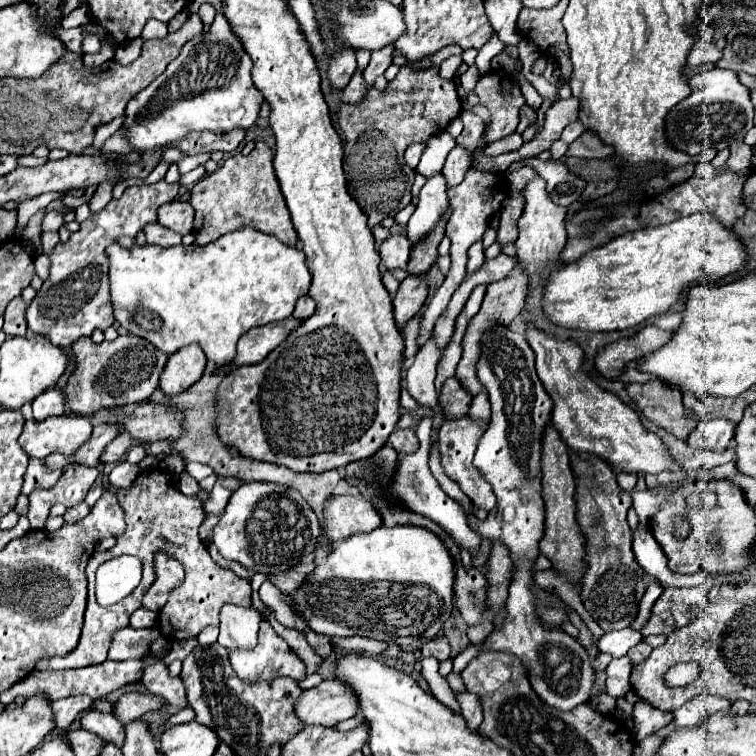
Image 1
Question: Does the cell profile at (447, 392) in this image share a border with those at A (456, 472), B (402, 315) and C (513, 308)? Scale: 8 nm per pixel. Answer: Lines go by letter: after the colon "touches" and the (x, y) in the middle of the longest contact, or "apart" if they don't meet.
A: touches (456, 418)
B: apart
C: touches (463, 388)

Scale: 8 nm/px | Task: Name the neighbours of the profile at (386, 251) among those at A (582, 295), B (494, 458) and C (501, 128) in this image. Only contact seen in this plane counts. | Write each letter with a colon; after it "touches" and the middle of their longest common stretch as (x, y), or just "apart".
A: apart
B: apart
C: apart

